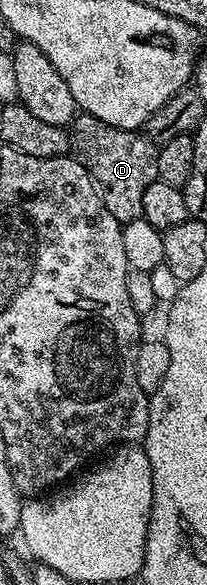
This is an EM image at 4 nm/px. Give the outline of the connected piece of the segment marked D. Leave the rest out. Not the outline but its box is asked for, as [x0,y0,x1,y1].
[69,112,159,222]

